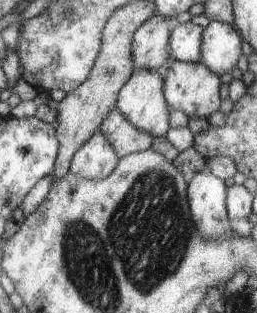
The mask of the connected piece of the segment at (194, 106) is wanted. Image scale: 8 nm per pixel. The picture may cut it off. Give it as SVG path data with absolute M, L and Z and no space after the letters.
M176 60L170 65L170 69L165 72L163 78L166 80L166 85L163 87L164 95L171 109L182 111L188 117L198 117L208 121L212 113L224 107L223 79L203 63Z

